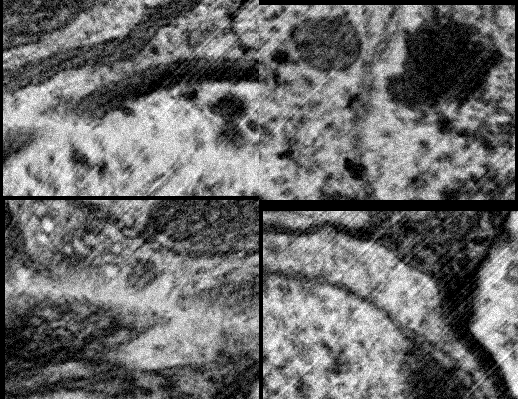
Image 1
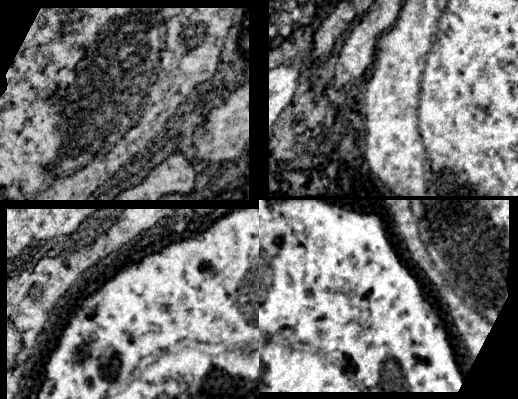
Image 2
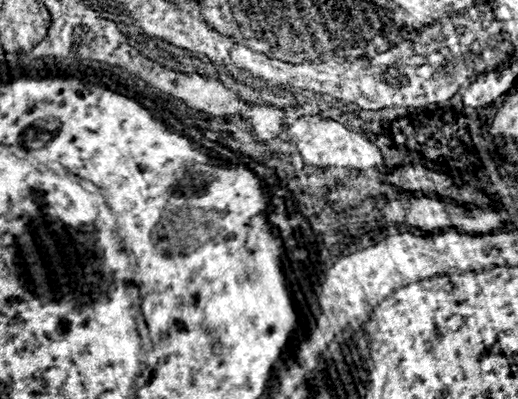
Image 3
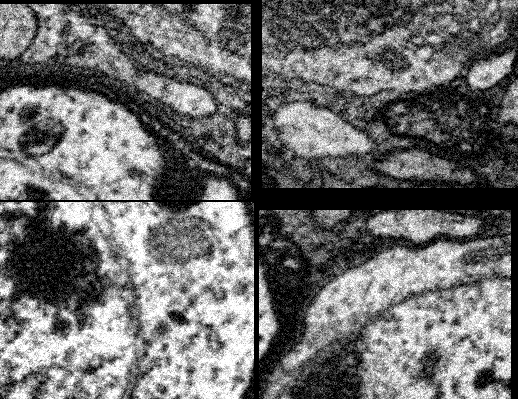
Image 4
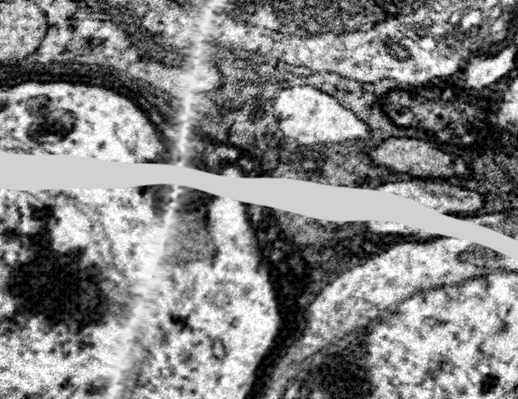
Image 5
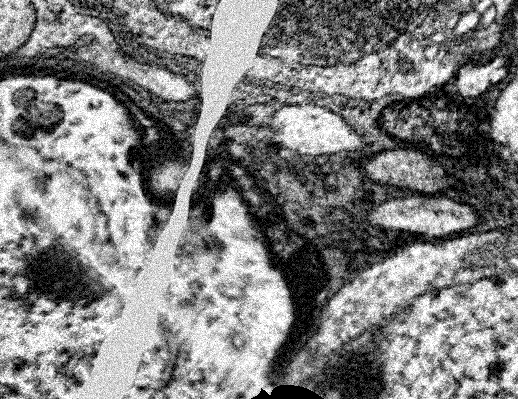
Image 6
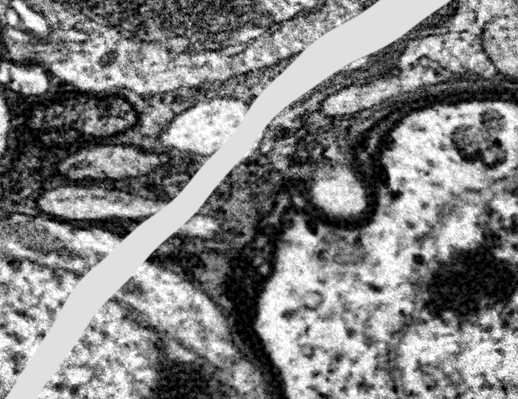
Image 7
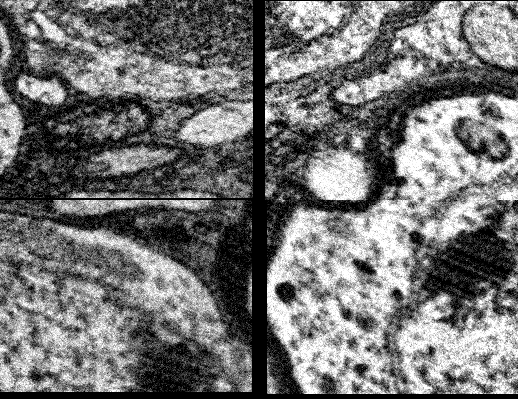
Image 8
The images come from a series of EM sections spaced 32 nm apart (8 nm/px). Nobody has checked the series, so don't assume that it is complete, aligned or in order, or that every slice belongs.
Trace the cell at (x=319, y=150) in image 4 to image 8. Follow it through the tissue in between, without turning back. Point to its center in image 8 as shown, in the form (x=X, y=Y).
(x=225, y=122)

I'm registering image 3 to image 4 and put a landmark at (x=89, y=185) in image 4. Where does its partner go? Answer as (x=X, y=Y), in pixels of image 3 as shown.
(x=92, y=182)

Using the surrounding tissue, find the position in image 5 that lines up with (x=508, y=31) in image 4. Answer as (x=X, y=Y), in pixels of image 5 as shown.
(x=509, y=25)

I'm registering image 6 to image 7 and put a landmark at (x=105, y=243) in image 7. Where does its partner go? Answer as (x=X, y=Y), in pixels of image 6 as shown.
(x=414, y=258)

